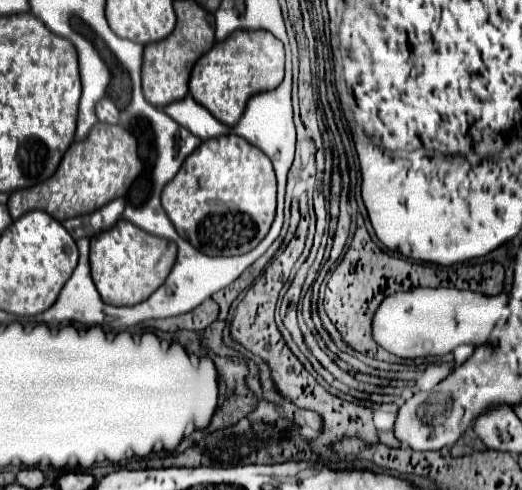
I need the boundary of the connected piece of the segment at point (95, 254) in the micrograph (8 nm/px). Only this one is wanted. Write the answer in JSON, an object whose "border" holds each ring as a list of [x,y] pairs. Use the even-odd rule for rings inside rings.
{"border":[[[127,219],[91,237],[91,275],[101,299],[109,305],[135,305],[145,301],[169,275],[177,259],[177,245],[151,235]]]}

